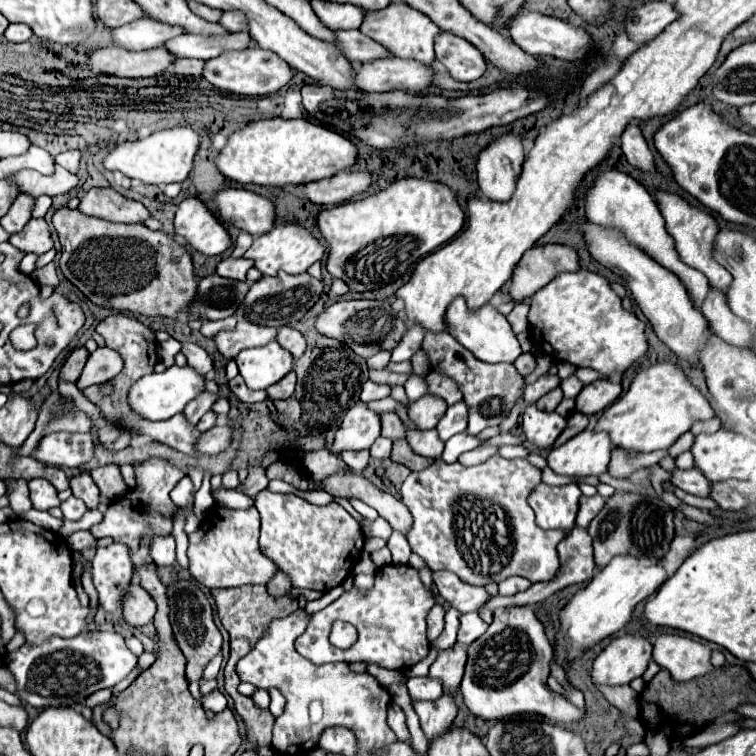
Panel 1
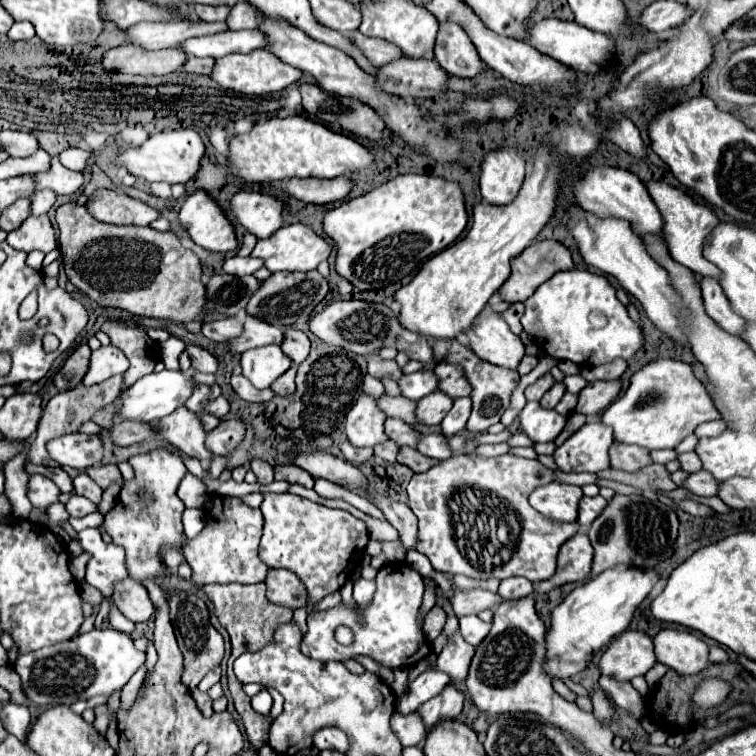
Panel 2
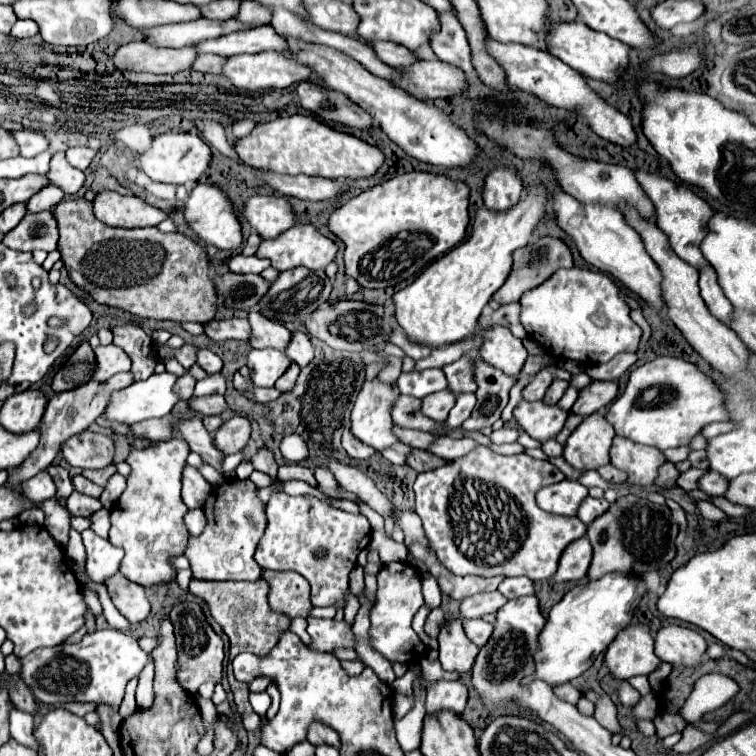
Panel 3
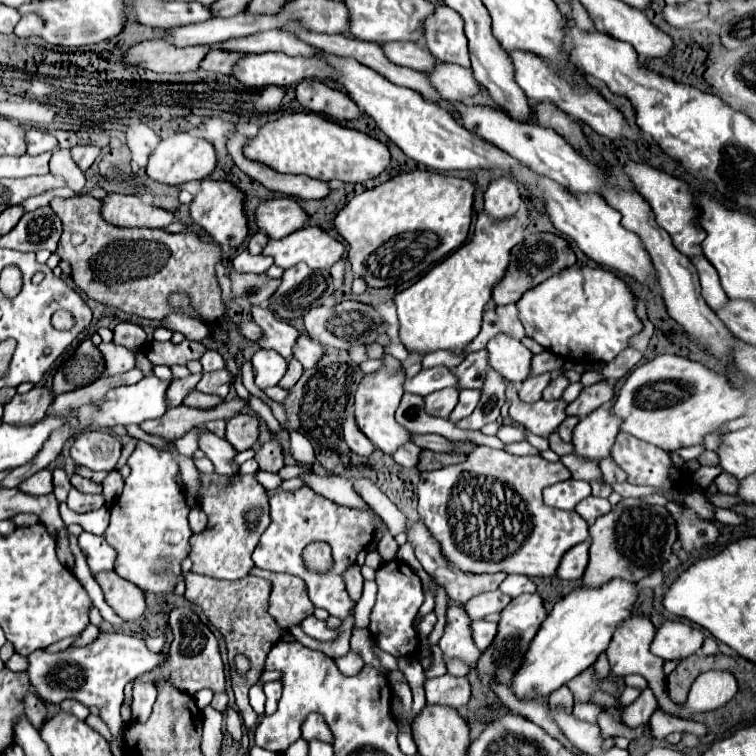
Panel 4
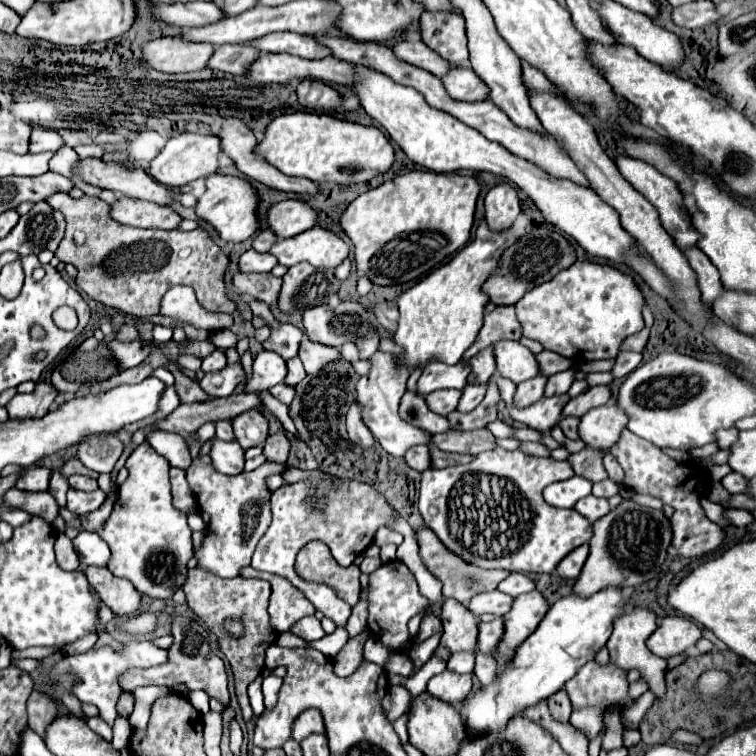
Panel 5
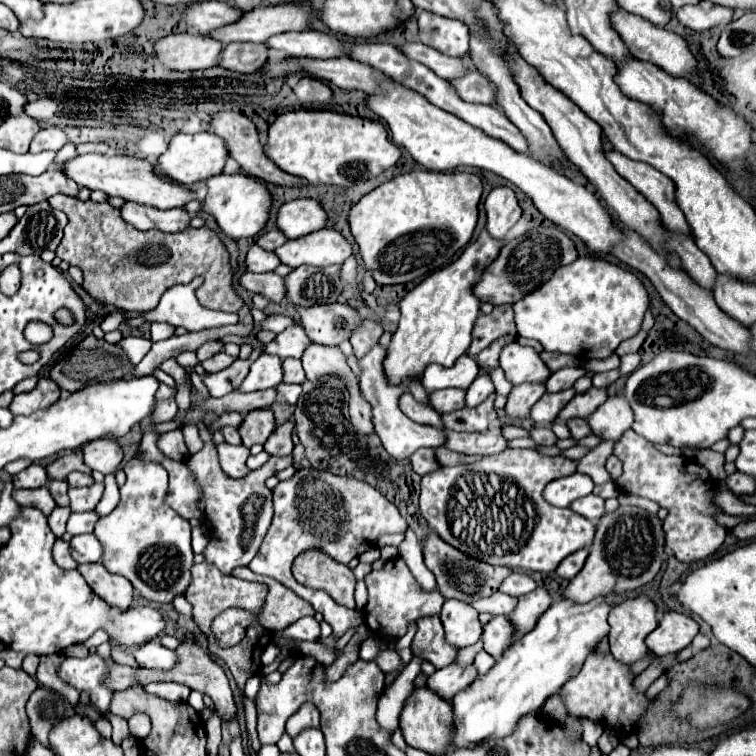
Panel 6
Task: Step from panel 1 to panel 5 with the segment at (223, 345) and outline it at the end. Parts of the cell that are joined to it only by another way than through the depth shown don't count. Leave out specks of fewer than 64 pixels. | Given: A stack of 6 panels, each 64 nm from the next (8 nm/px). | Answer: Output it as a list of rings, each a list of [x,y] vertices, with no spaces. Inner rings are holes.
[[[252,300],[252,302],[250,302],[250,308],[252,308],[252,312],[254,312],[254,314],[262,316],[262,318],[266,320],[266,324],[268,324],[268,326],[274,326],[274,316],[272,316],[272,312],[268,310],[268,306],[266,306],[264,302]],[[280,324],[278,328],[272,328],[272,336],[264,342],[264,348],[280,354],[284,360],[290,360],[298,354],[302,338],[304,332],[300,328],[292,324]]]

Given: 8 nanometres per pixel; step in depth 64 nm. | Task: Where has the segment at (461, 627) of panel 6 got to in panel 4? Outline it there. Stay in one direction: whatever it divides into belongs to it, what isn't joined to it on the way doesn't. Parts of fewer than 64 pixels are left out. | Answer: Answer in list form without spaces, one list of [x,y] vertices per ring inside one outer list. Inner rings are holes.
[[[448,604],[446,610],[446,628],[444,636],[440,640],[440,650],[444,652],[444,660],[448,662],[450,658],[462,658],[466,662],[478,660],[480,650],[476,648],[472,640],[472,630],[470,630],[470,616],[464,612],[462,606],[458,604]]]

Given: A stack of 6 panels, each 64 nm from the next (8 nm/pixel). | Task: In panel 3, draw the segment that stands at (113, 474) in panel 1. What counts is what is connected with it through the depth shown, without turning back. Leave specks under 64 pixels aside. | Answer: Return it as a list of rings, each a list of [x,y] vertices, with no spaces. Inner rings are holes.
[[[108,466],[108,468],[104,468],[104,470],[84,470],[82,474],[84,474],[88,480],[104,486],[104,484],[108,482],[108,478],[110,478],[112,474],[116,474],[116,466]]]

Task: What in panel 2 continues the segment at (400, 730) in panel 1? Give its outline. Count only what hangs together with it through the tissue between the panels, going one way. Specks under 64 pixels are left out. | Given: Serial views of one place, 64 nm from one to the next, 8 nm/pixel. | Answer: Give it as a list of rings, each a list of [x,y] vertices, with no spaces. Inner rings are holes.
[[[395,711],[394,716],[392,716],[392,730],[396,732],[396,736],[400,738],[404,748],[406,746],[418,746],[426,736],[426,728],[424,728],[422,716],[418,712],[402,716]]]

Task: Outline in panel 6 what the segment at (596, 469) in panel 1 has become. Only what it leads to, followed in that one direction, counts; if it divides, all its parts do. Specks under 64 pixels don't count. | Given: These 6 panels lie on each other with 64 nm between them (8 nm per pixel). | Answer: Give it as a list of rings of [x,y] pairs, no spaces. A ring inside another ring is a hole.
[[[624,394],[610,396],[590,418],[592,434],[600,434],[604,440],[618,440],[634,422],[634,412],[624,400]]]

